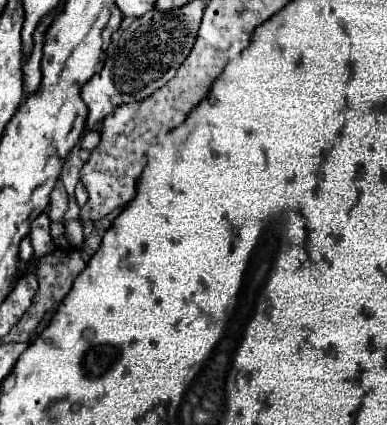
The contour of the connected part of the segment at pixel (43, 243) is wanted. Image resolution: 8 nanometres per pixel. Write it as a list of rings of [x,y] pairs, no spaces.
[[[43,212],[39,214],[33,222],[31,222],[31,246],[33,246],[33,256],[31,256],[31,266],[35,266],[35,262],[41,256],[47,256],[55,250],[55,246],[51,246],[51,234],[49,234],[49,216]]]

